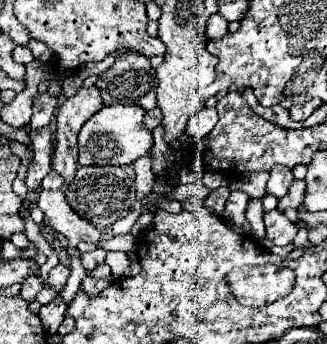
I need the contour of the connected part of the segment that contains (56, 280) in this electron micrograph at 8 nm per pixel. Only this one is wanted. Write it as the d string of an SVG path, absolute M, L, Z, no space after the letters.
M56 265L52 271L50 271L50 275L48 275L48 287L50 289L54 289L58 295L62 293L62 289L64 289L64 285L66 285L66 279L70 277L70 269L66 267L66 265Z

